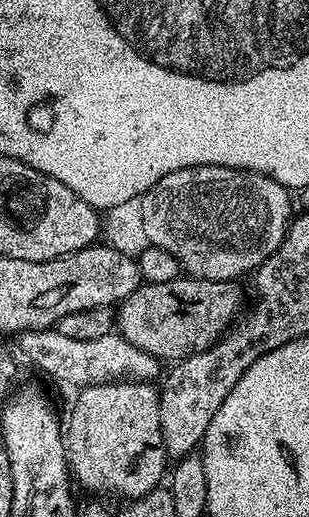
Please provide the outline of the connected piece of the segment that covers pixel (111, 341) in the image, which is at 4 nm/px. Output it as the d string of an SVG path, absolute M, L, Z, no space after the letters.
M58 328L50 330L27 330L18 335L18 353L23 353L24 363L32 362L43 374L52 374L59 382L68 382L74 388L96 386L102 382L120 380L155 380L160 377L160 359L149 352L129 344L118 332L109 336L100 336L98 340L73 340L70 336L61 336Z

